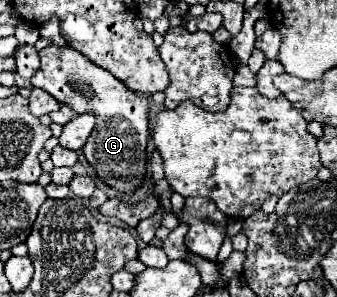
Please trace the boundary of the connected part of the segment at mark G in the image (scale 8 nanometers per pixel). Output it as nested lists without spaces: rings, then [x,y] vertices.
[[[47,46],[39,52],[41,68],[31,76],[31,86],[53,94],[61,104],[65,104],[77,114],[95,114],[97,124],[83,146],[87,162],[95,168],[97,176],[121,192],[131,192],[145,180],[145,148],[149,138],[149,116],[147,98],[129,92],[111,72],[99,68],[77,50],[69,46]]]

